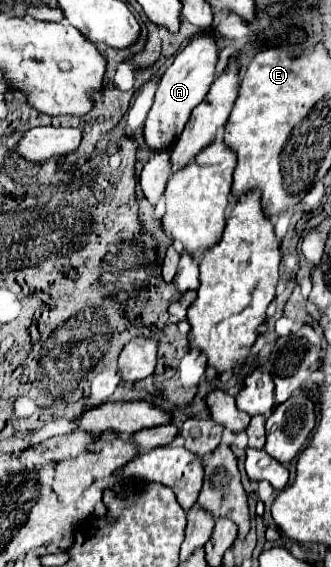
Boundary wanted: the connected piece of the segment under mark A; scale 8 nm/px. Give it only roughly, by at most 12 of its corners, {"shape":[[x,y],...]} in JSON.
{"shape":[[197,33],[159,81],[143,139],[173,147],[213,83],[215,41]]}

